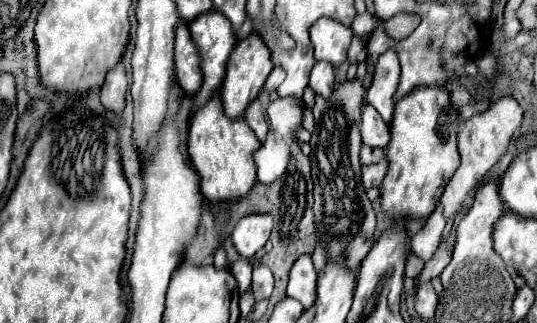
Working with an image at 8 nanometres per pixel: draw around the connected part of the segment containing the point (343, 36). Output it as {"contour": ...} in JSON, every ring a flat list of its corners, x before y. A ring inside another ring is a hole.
{"contour":[[320,18,310,28,310,38,314,44,316,60,328,60,334,66,340,66,348,58,354,32,350,26,344,26,332,18]]}

